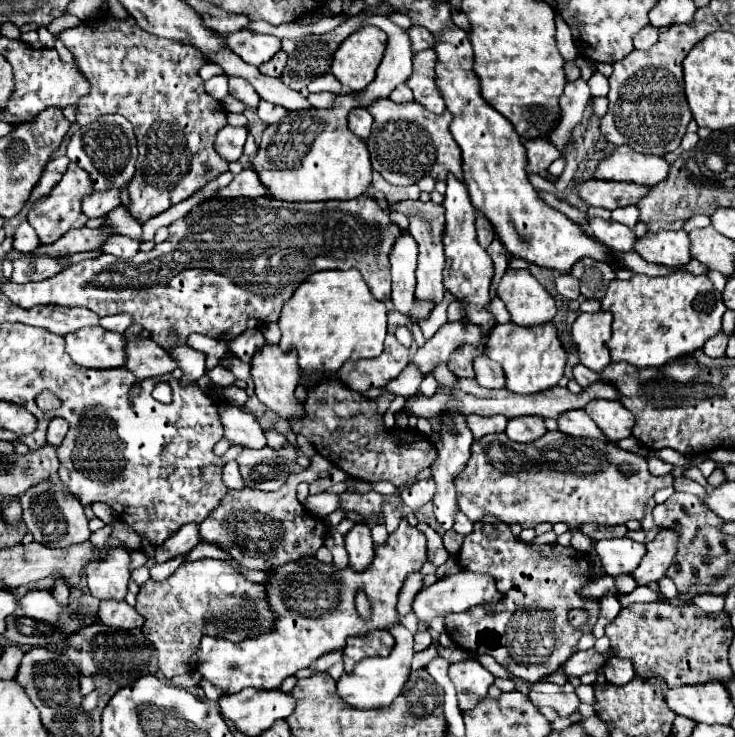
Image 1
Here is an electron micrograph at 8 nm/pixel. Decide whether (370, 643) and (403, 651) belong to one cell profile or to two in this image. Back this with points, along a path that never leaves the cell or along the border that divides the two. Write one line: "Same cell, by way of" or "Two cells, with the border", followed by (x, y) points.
Two cells, with the border (345, 672), (350, 673), (361, 659), (367, 657), (388, 657), (395, 646), (395, 638), (388, 630)

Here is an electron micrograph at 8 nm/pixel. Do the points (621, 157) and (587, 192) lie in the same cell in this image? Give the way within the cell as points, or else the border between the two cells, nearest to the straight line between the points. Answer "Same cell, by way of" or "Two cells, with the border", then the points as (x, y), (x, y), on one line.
Two cells, with the border (591, 177), (595, 178), (596, 180), (629, 182), (632, 184), (650, 186)

